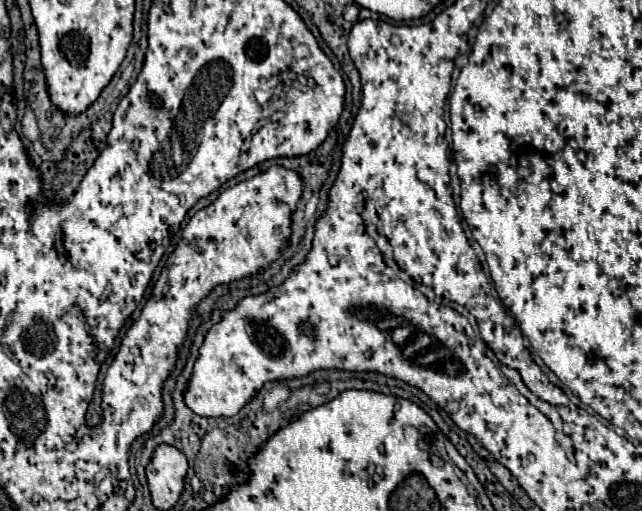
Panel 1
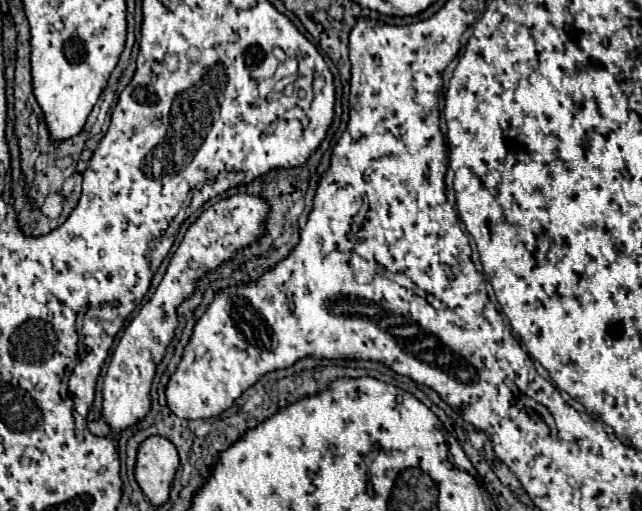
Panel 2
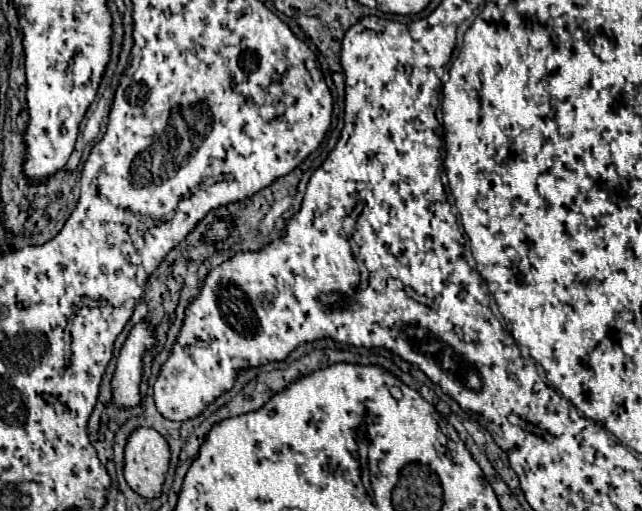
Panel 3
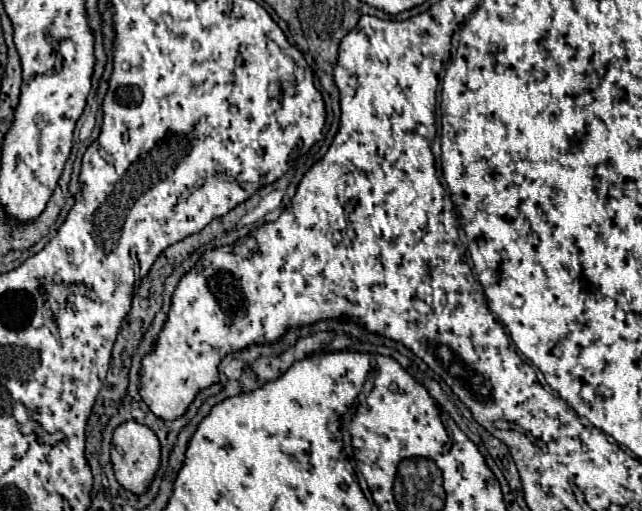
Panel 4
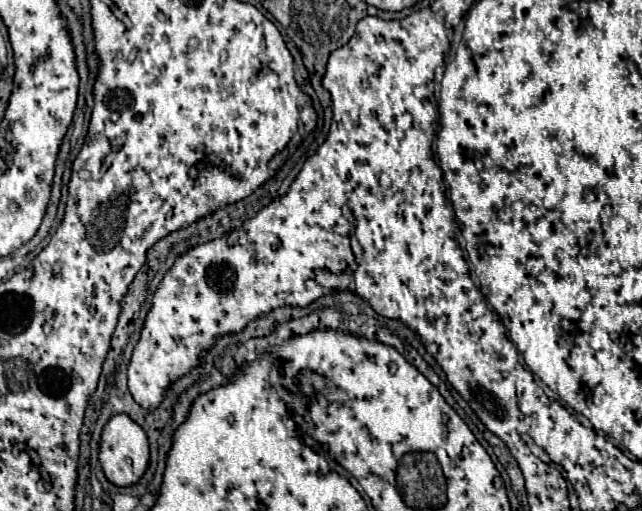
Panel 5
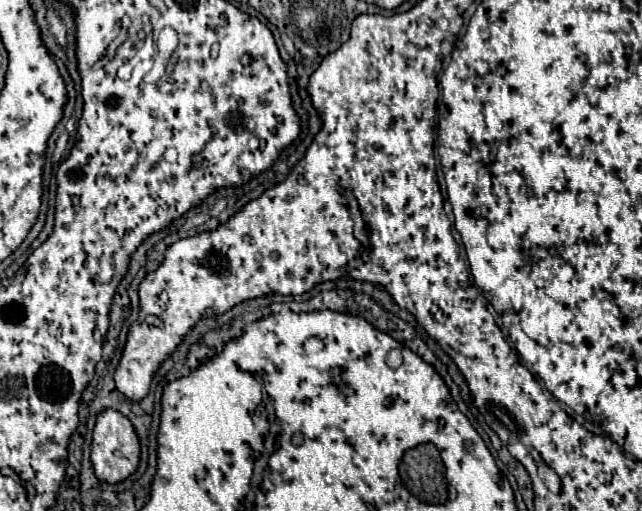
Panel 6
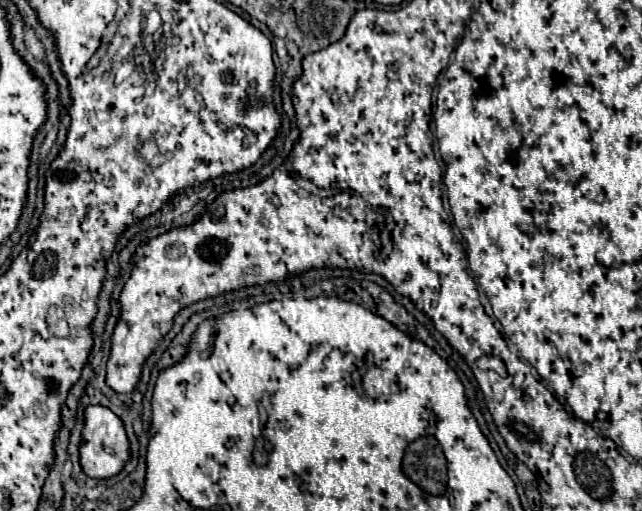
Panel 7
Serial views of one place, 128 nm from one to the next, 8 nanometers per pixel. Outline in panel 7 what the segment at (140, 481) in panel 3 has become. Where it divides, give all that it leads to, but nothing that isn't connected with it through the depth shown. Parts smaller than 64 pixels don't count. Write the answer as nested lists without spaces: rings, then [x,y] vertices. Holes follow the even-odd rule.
[[[88,406],[84,412],[84,432],[80,446],[80,464],[90,478],[112,478],[130,460],[130,442],[122,420],[106,406]]]

